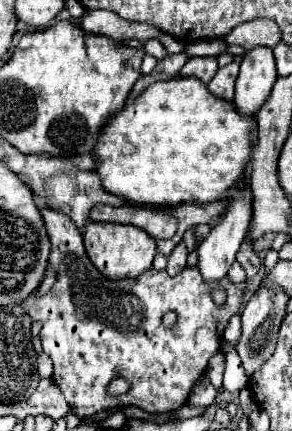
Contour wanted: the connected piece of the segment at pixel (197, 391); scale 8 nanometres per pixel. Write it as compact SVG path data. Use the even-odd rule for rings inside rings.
M201 376L201 380L193 386L189 396L189 406L211 406L215 402L217 390L211 386L207 376Z

